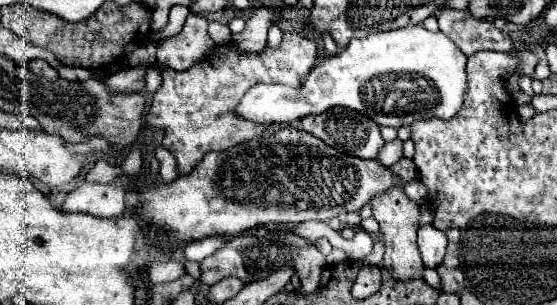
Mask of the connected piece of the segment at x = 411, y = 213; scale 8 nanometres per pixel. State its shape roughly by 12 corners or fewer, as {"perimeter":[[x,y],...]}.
{"perimeter":[[400,187],[372,199],[384,269],[422,279],[416,247],[420,205]]}

